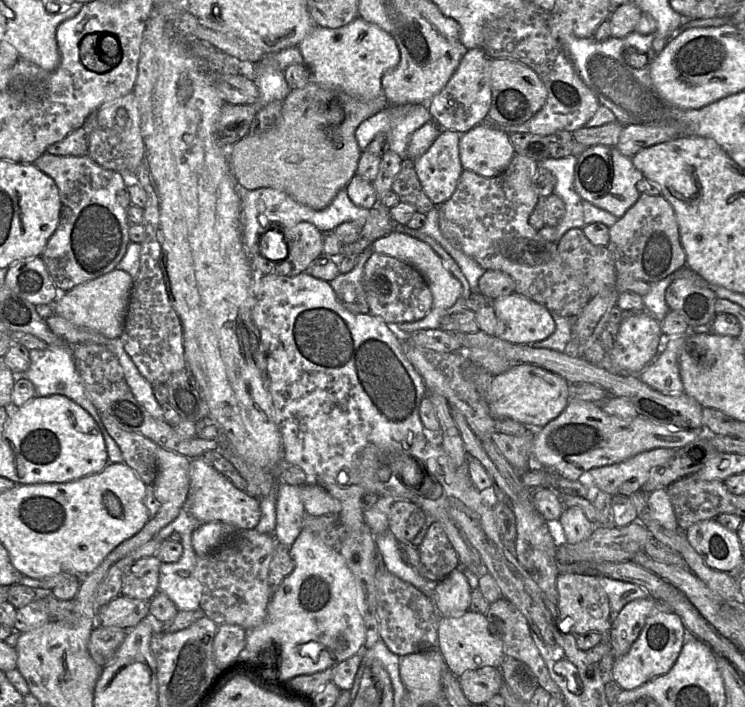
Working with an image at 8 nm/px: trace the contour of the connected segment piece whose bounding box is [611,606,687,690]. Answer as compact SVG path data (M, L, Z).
M660 606L647 618L642 631L629 651L624 656L614 660L611 679L622 690L633 690L668 673L680 654L686 641L686 634L687 630L681 618L672 610L668 610L667 607Z

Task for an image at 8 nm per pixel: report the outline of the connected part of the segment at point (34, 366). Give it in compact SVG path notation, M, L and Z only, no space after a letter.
M48 345L47 348L43 350L30 350L29 355L31 360L30 367L25 373L18 377L29 379L34 384L36 391L35 397L47 397L54 394L64 395L81 406L97 423L105 440L109 462L123 463L124 458L119 446L109 435L100 419L99 412L87 397L82 380L74 365L72 345Z

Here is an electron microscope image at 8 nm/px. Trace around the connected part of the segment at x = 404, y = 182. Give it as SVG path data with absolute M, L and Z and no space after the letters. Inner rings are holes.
M408 157L402 160L391 189L401 202L413 205L419 213L427 214L435 206L424 193L415 171L414 162Z

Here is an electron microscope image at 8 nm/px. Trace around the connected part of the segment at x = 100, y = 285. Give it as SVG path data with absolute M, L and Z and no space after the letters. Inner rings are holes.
M114 269L82 283L68 292L60 292L53 303L54 314L78 327L92 329L107 338L119 338L124 330L126 313L134 279L125 271Z

